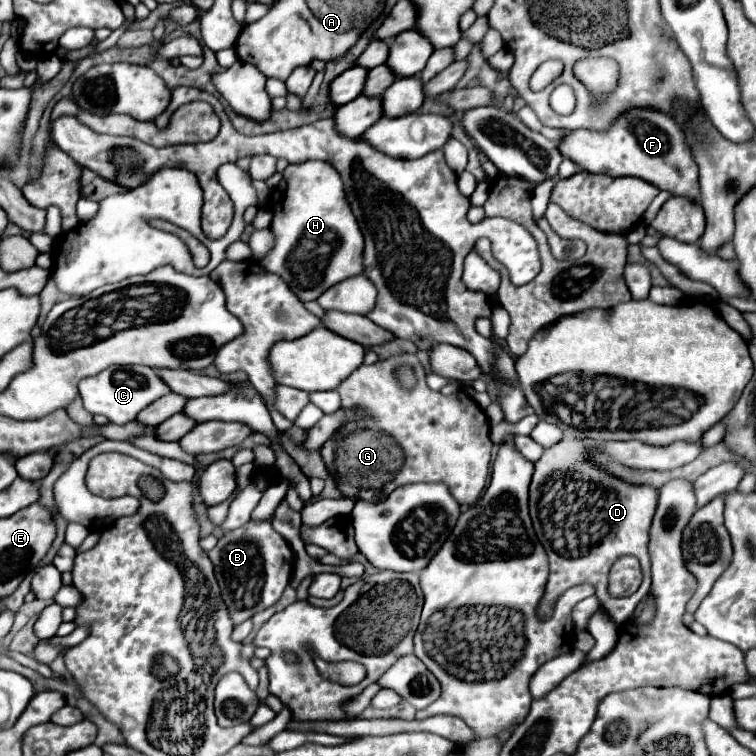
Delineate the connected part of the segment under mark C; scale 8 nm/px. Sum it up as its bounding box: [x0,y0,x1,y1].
[79,365,169,423]

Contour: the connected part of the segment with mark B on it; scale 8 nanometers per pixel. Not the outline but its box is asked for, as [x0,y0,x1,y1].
[209,521,293,625]

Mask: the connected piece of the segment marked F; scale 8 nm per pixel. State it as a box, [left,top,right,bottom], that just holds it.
[559,109,699,201]

